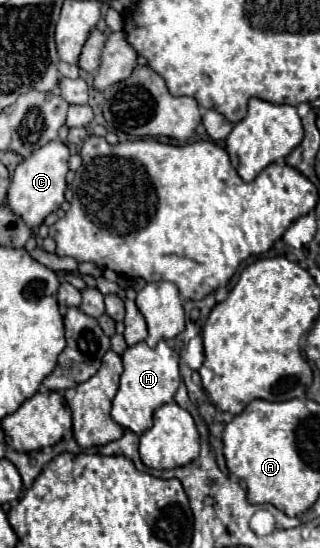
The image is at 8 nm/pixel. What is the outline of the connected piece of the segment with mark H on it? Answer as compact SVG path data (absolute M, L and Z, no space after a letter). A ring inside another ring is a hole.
M145 341L129 347L123 355L123 367L125 371L121 373L121 383L119 383L119 391L113 399L113 407L111 407L111 417L125 429L141 435L143 431L147 431L153 425L153 411L159 405L165 405L167 401L173 399L179 383L181 383L181 375L179 375L179 355L165 343L159 341L155 349L151 349Z

